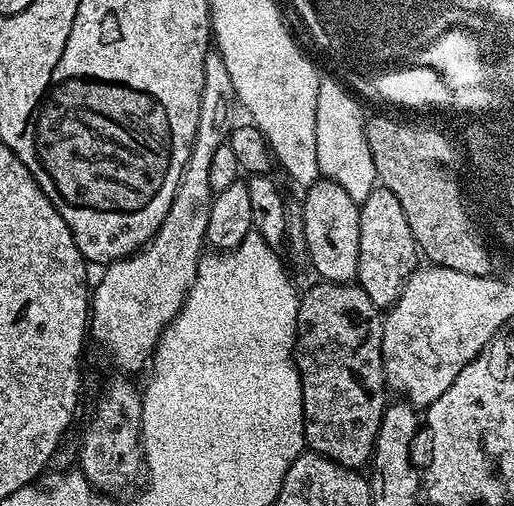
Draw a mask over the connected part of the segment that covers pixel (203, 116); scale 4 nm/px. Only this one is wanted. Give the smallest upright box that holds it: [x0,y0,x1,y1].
[88,51,236,375]

